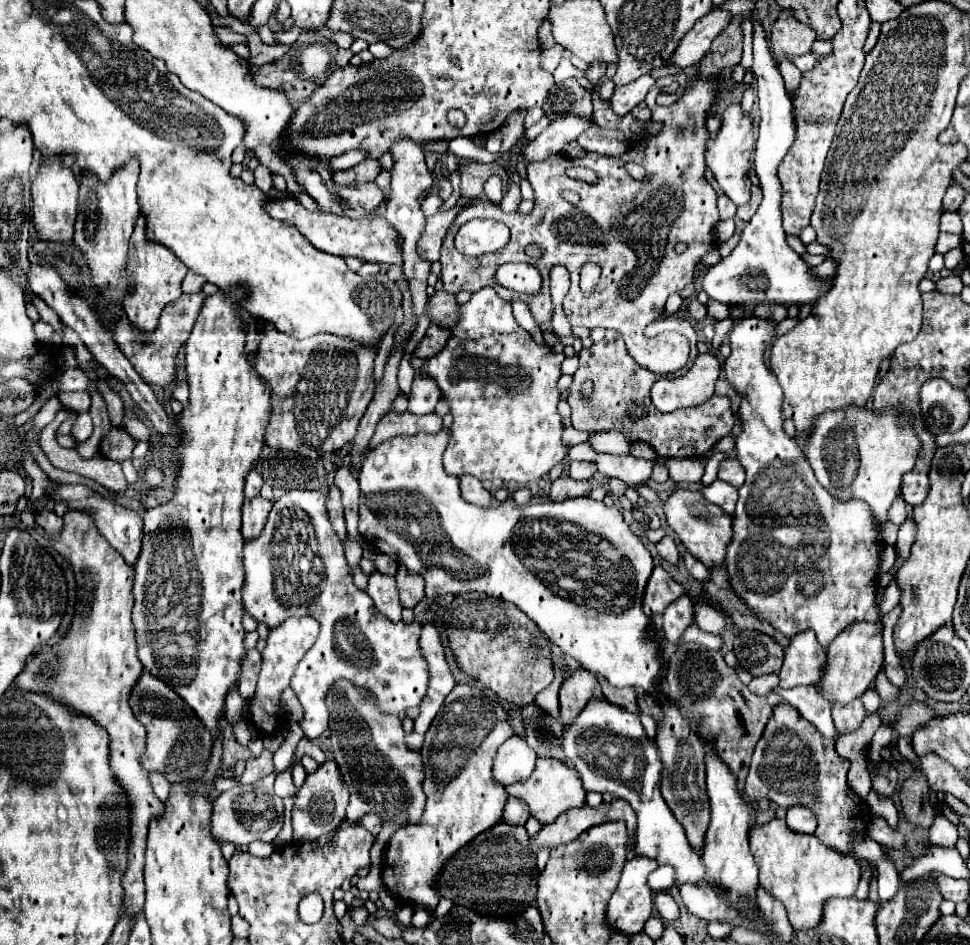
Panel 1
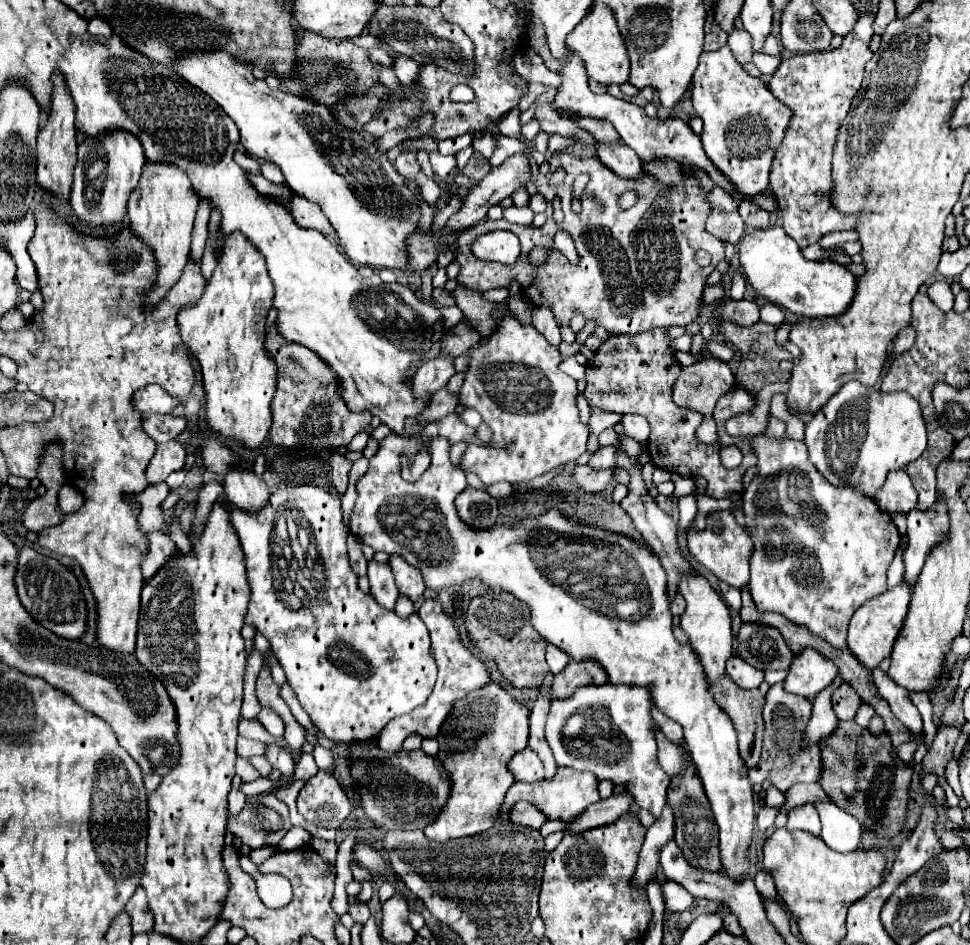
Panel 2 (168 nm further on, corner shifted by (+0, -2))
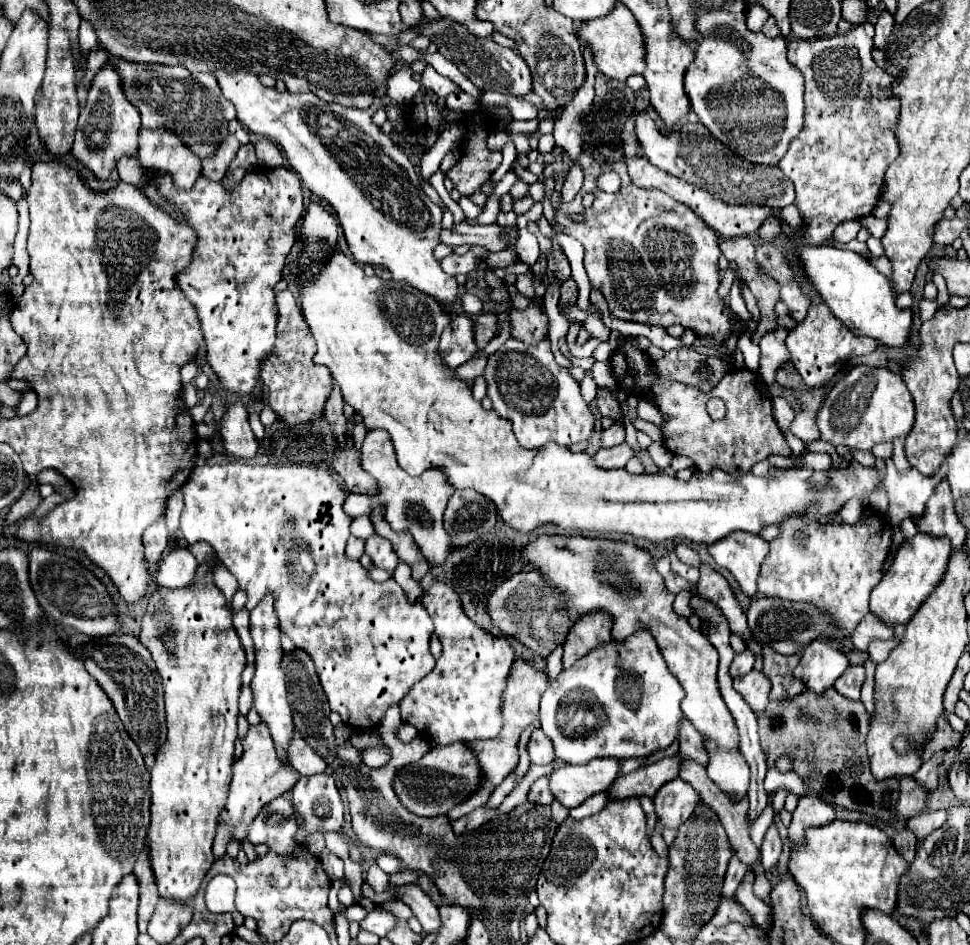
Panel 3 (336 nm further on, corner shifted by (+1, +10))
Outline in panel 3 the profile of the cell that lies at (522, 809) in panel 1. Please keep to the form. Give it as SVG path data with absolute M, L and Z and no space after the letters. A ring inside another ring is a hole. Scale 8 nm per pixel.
M547 776L539 778L539 780L531 786L531 790L529 790L529 794L527 794L527 800L533 802L533 804L541 804L541 806L549 806L549 804L553 802L553 796L551 796L551 792L549 792Z

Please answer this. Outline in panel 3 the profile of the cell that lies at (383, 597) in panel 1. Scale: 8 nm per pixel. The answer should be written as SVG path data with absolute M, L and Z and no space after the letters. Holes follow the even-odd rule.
M373 536L373 538L369 538L367 544L365 544L365 552L367 552L369 558L373 560L373 566L375 566L375 568L383 568L383 570L389 572L389 574L395 572L399 560L397 560L397 556L395 556L393 546L391 546L389 540L385 540L385 538L381 538L381 536Z

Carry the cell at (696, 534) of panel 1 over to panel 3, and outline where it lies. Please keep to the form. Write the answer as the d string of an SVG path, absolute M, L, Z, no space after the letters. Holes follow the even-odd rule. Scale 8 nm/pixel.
M733 532L725 540L709 544L707 550L721 568L727 568L735 576L743 594L757 594L759 566L769 552L769 544L763 538L749 536L749 532Z

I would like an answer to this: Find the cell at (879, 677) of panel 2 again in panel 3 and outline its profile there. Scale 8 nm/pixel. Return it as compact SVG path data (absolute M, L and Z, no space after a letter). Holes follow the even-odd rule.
M867 614L861 620L861 624L855 628L855 632L853 632L853 644L855 644L855 648L867 652L869 642L877 640L877 638L879 640L891 640L893 638L893 630L887 628L887 626L881 626L881 622L875 616Z

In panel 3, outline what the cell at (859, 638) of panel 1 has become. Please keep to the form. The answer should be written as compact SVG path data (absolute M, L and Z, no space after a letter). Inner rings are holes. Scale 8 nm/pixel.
M915 534L913 538L905 540L897 550L893 566L885 572L883 580L873 588L869 598L869 612L889 628L895 628L897 624L907 624L911 616L917 612L917 608L921 606L921 602L925 600L925 596L943 578L951 550L953 548L947 538Z

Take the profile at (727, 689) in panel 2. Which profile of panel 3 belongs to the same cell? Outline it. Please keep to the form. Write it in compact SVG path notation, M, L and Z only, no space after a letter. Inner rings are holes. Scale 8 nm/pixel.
M751 670L745 676L733 678L733 688L737 688L737 692L743 696L743 700L749 704L749 708L753 708L755 714L765 712L765 708L769 704L767 698L769 698L771 684L763 672Z

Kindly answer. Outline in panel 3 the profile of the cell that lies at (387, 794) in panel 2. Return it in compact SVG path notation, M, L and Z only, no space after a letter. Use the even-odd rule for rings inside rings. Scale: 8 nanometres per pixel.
M461 742L449 746L431 746L431 750L419 760L419 768L415 768L413 764L405 768L407 774L403 774L403 770L397 770L393 788L397 798L403 802L403 806L417 816L447 814L453 806L463 802L469 796L469 792L473 792L479 786L479 778L481 778L481 770L475 754L467 750L467 746Z

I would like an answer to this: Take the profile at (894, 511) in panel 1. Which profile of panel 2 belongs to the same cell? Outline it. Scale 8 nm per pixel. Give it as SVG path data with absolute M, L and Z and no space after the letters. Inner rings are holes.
M892 470L888 472L884 486L874 494L874 502L894 516L894 512L910 512L916 506L918 496L910 476L904 470Z

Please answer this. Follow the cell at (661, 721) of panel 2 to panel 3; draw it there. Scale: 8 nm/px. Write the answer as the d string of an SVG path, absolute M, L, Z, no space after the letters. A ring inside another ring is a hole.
M681 718L677 740L679 740L679 752L681 752L685 758L697 760L697 762L701 762L703 766L707 764L707 754L705 754L705 748L703 748L703 744L701 744L701 734L693 728L693 724L691 724L687 718Z

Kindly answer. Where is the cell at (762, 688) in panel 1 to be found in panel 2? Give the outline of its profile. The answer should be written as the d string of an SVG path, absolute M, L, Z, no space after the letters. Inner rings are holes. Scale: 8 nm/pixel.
M732 656L732 658L730 658L730 664L726 666L726 672L728 672L728 676L730 676L740 688L744 688L744 690L758 688L758 686L762 684L762 680L764 680L762 670L758 670L758 668L750 666L750 664L746 664L746 662L744 662L742 658L738 658L738 656Z

